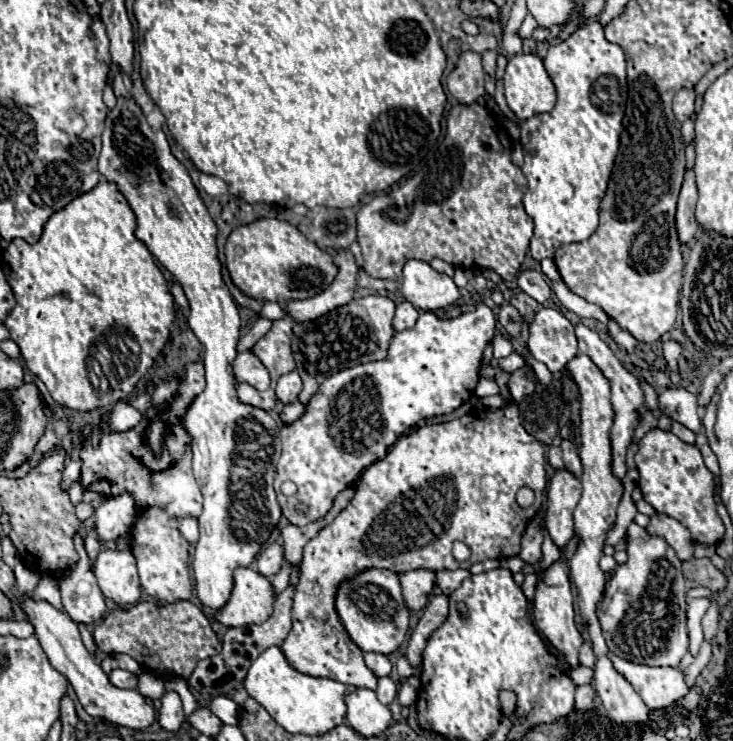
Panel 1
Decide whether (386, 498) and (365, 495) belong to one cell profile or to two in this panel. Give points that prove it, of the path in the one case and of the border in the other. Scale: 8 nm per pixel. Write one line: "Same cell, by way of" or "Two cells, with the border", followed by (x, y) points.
Same cell, by way of (385, 502)

